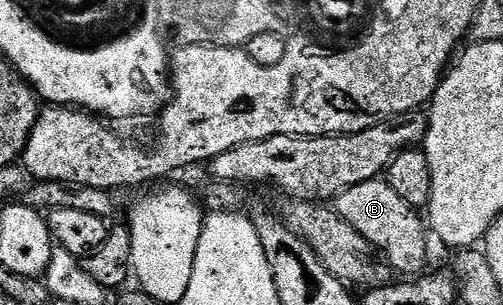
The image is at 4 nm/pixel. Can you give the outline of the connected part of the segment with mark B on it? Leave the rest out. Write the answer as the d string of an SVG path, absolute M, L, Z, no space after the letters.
M381 177L368 180L364 184L356 184L352 188L348 188L344 193L338 195L336 199L336 209L338 215L348 224L352 224L352 228L356 228L356 232L360 232L360 236L364 236L364 240L370 243L371 247L379 255L382 254L388 263L391 271L402 273L402 276L418 276L427 269L426 266L426 234L428 238L428 230L424 225L422 218L415 207L404 204L404 200L400 200L400 196L392 188L388 188L388 184Z

